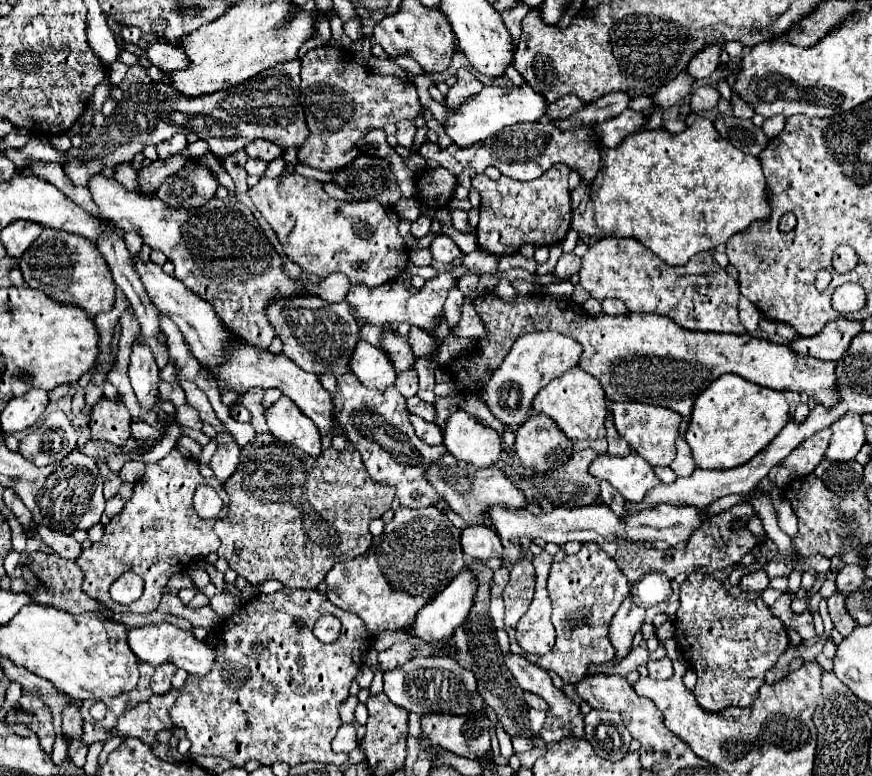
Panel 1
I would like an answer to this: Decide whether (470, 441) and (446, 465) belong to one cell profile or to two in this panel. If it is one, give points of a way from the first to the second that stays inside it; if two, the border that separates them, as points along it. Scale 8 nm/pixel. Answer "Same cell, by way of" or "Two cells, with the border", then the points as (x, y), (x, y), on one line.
Two cells, with the border (447, 452), (451, 453), (454, 457), (456, 457), (456, 459), (472, 463), (473, 466), (479, 468), (491, 467), (492, 465), (498, 464)

